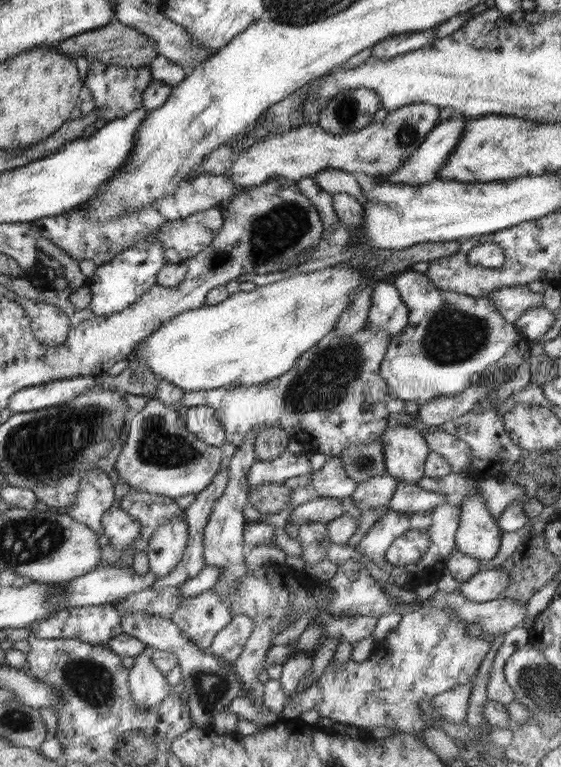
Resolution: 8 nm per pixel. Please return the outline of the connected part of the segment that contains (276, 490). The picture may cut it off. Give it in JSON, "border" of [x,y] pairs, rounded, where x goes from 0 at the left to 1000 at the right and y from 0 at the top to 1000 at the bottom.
{"border":[[[499,630],[465,631],[446,636],[444,654],[465,673],[488,671],[506,665],[517,654],[520,638]]]}

